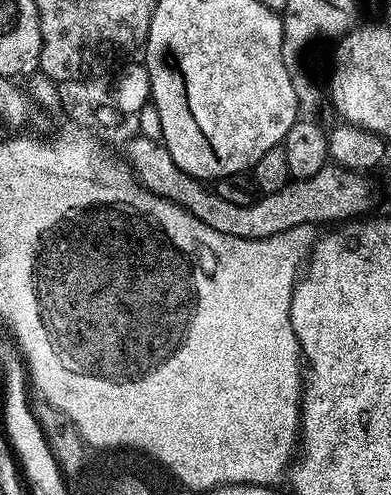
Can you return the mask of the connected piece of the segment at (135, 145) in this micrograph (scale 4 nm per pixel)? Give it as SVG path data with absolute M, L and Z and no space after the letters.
M143 137L135 138L130 143L128 162L142 185L164 199L179 203L206 225L228 237L263 239L276 237L276 233L284 233L284 229L296 229L296 225L338 225L365 216L369 212L366 210L374 203L374 183L369 174L328 165L320 169L316 177L291 178L284 189L276 189L276 193L265 193L252 205L235 205L224 201L217 190L210 188L209 191L206 188L209 186L203 180L184 173L184 169L172 161L172 153L168 153L165 143Z

